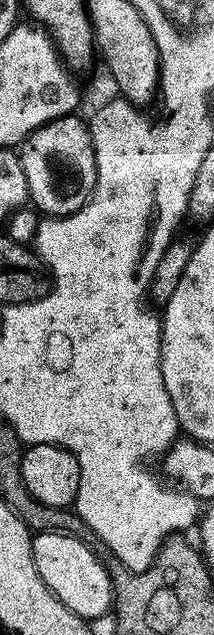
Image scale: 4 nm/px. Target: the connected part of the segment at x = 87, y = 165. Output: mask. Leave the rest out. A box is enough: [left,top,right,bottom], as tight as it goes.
[18,115,96,217]

